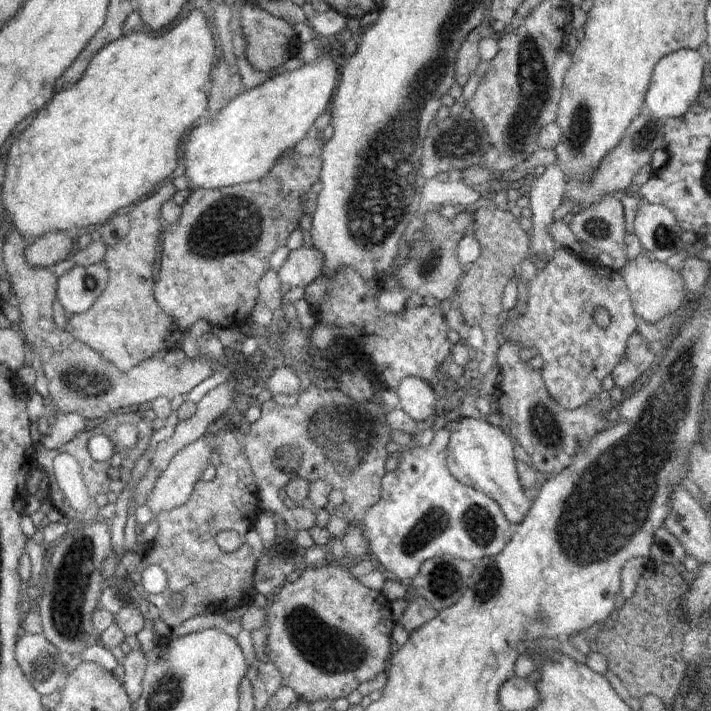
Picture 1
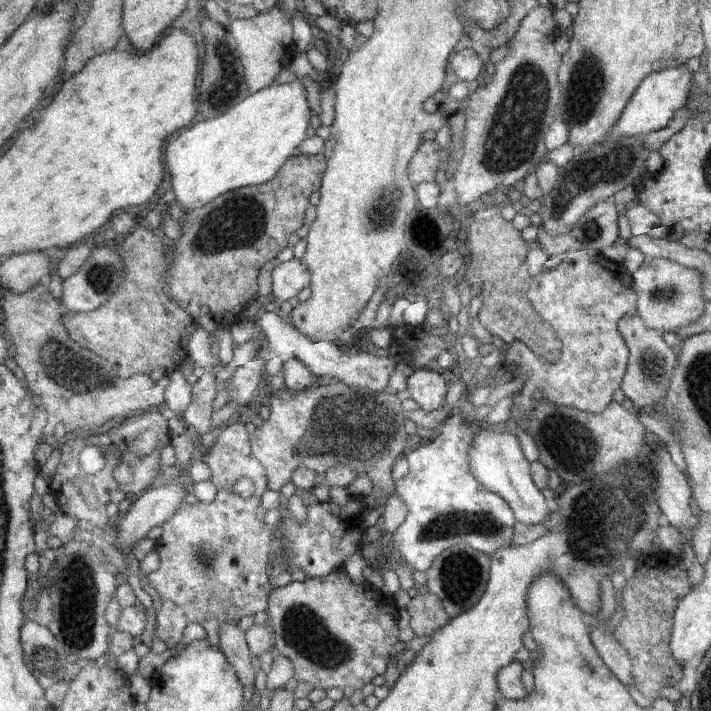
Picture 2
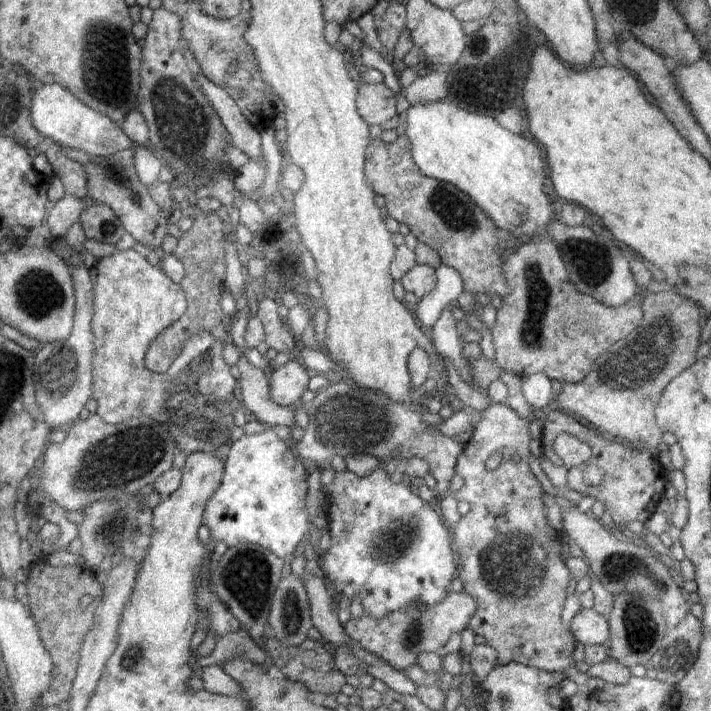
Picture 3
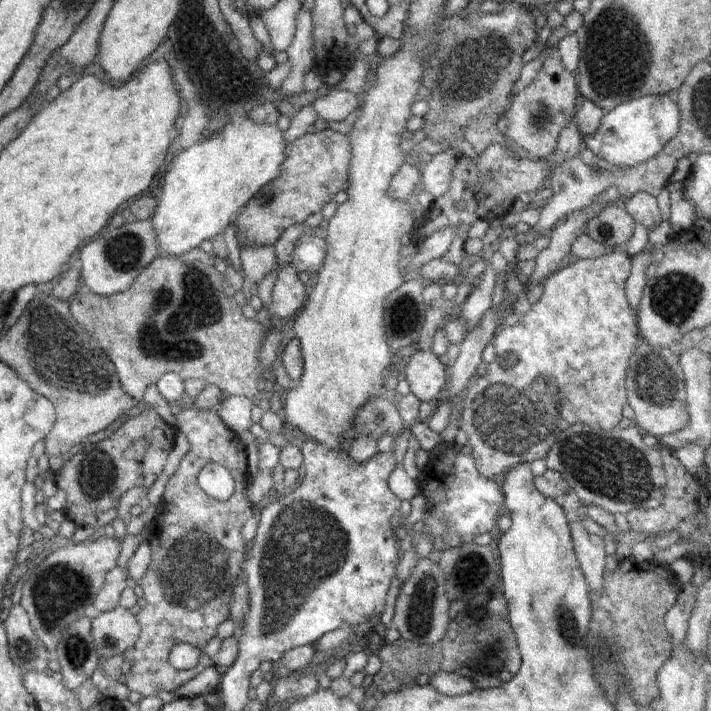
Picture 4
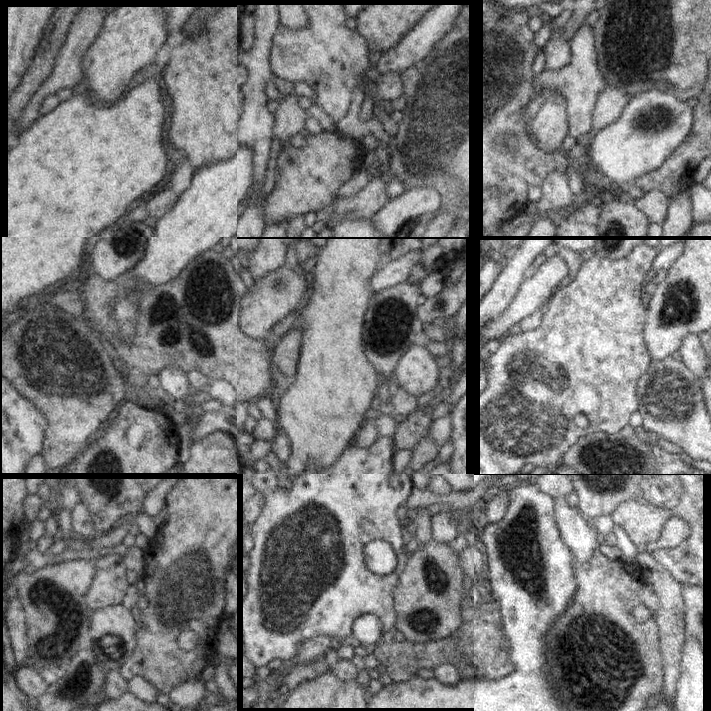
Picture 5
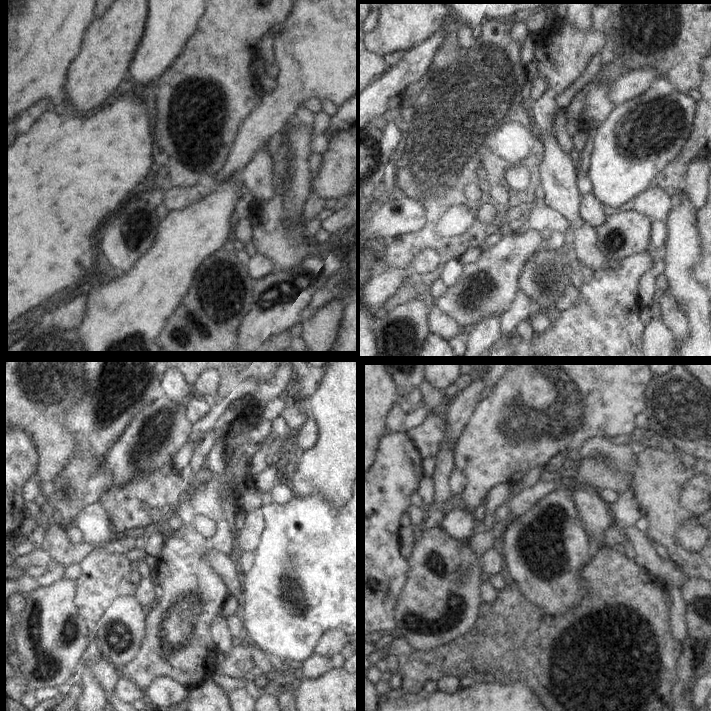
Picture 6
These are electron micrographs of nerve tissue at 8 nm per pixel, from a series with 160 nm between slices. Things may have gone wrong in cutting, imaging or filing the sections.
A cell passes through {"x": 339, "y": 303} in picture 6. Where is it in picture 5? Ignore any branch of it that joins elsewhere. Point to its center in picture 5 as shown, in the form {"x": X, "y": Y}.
{"x": 287, "y": 352}

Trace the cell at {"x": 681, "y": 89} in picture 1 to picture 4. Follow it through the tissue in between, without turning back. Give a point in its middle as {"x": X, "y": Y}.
{"x": 636, "y": 132}

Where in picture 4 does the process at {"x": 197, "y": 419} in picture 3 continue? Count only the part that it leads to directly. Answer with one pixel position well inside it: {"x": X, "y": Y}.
{"x": 565, "y": 364}

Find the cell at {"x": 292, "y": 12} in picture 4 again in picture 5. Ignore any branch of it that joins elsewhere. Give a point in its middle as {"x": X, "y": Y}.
{"x": 328, "y": 55}

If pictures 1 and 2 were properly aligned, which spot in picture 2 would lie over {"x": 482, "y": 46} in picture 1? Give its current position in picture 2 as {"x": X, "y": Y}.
{"x": 475, "y": 48}

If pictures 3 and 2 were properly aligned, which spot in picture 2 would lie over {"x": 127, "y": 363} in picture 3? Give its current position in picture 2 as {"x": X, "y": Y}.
{"x": 590, "y": 361}

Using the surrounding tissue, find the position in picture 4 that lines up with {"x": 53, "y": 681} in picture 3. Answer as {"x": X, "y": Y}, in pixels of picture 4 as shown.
{"x": 657, "y": 681}

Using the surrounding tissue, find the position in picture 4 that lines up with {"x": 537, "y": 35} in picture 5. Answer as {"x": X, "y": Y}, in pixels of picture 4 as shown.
{"x": 529, "y": 37}

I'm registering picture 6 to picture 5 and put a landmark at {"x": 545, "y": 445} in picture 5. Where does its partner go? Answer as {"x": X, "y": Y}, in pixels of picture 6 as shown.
{"x": 552, "y": 445}

